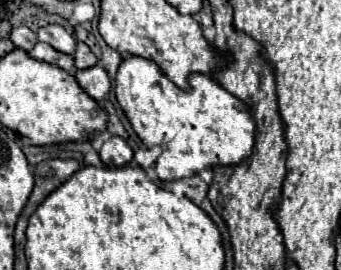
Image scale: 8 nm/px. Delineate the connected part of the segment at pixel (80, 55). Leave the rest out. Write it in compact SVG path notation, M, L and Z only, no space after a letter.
M79 42L79 44L77 44L77 50L75 50L75 66L77 66L79 70L83 70L83 68L91 68L91 66L95 66L95 64L97 64L95 54L89 50L87 44Z

